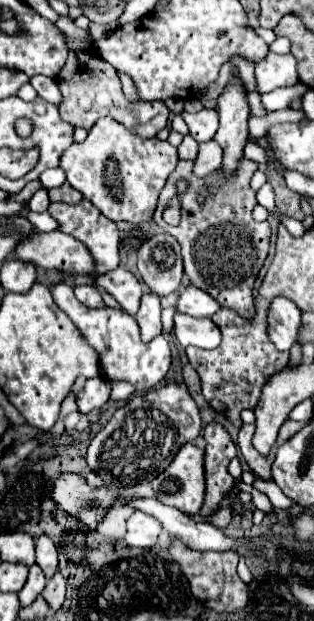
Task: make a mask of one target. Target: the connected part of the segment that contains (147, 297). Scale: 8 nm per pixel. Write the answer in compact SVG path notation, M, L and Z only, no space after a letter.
M144 294L142 296L142 304L138 314L134 316L140 332L142 332L142 340L150 342L152 338L156 338L162 332L162 322L160 322L160 298L156 294Z

